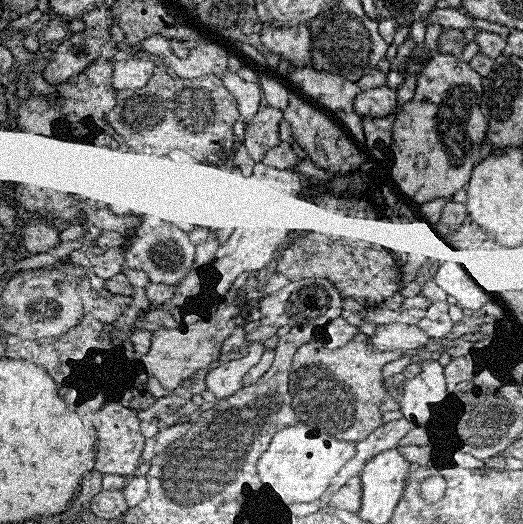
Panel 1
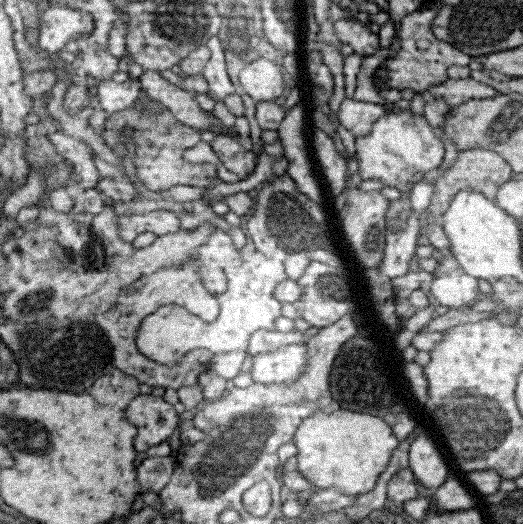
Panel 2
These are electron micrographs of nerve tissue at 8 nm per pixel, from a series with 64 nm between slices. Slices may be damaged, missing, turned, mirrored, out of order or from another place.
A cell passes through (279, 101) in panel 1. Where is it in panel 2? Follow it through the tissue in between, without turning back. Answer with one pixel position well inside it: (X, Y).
(269, 114)

